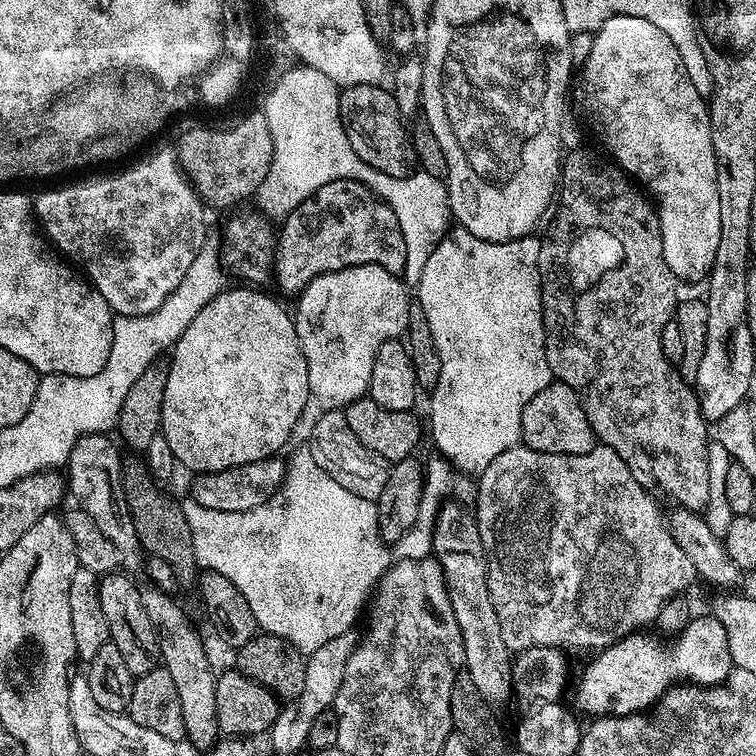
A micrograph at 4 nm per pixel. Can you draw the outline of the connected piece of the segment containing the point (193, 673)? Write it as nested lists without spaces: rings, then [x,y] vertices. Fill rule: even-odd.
[[[148,586],[148,589],[145,587],[140,594],[142,610],[146,610],[146,618],[150,618],[150,622],[158,630],[160,660],[163,668],[170,674],[170,678],[174,678],[174,686],[182,702],[182,718],[187,739],[196,746],[211,746],[218,739],[214,710],[214,686],[217,673],[212,672],[212,664],[208,661],[208,652],[204,649],[203,640],[188,622],[187,616],[180,609],[179,602],[171,600],[168,594],[167,591],[155,586]]]

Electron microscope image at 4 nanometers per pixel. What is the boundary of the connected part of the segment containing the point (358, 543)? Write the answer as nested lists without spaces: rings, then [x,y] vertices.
[[[311,451],[296,452],[286,464],[284,481],[262,506],[245,512],[219,512],[198,506],[191,498],[182,504],[194,542],[194,554],[201,569],[222,574],[242,590],[242,598],[254,610],[256,627],[261,633],[277,636],[299,652],[309,654],[344,632],[353,631],[360,607],[365,607],[380,577],[394,563],[389,545],[380,537],[375,503],[350,494],[318,462]]]

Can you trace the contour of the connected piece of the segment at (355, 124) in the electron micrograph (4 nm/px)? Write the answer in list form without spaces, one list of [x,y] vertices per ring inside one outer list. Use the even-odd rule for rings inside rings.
[[[355,84],[340,93],[340,121],[354,146],[354,154],[374,170],[407,180],[417,167],[412,137],[401,116],[396,100],[387,87],[380,84]]]

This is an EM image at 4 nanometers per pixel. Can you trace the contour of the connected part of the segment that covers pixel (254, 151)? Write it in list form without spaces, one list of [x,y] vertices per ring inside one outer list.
[[[256,110],[244,116],[233,128],[192,128],[184,136],[178,147],[178,159],[188,173],[192,185],[205,205],[216,208],[228,208],[239,200],[255,197],[258,186],[270,174],[270,162],[274,158],[274,138],[270,138],[270,126],[263,111]]]

